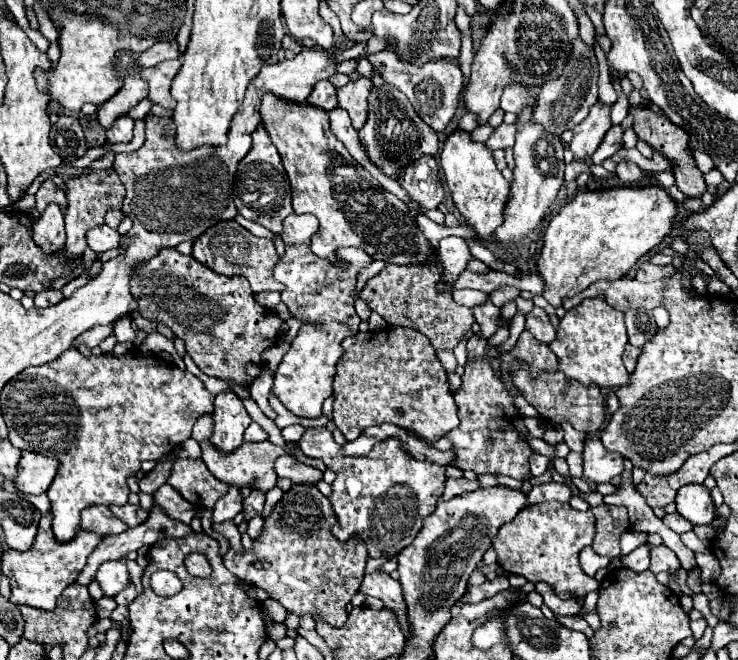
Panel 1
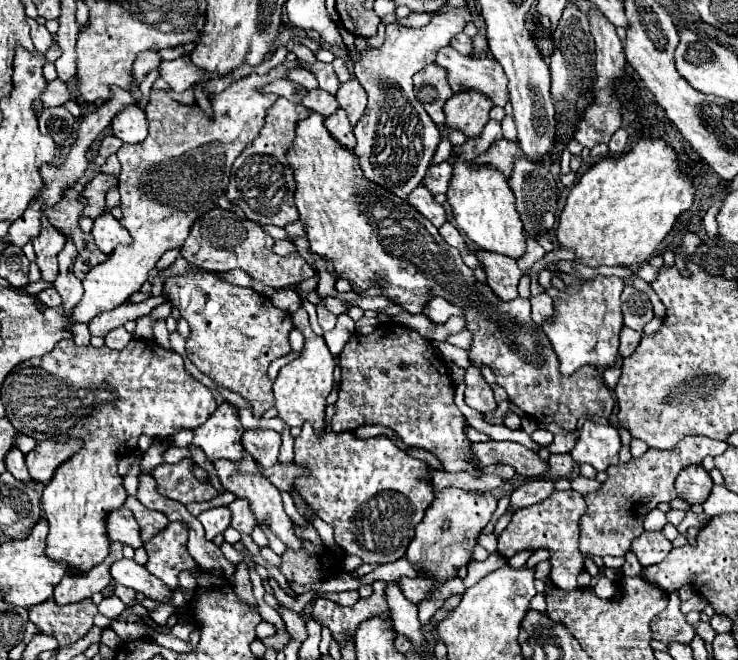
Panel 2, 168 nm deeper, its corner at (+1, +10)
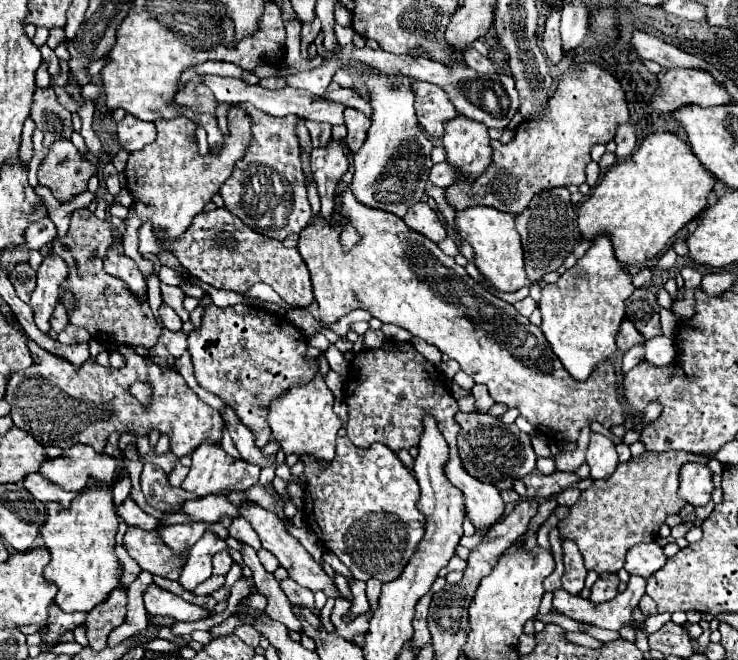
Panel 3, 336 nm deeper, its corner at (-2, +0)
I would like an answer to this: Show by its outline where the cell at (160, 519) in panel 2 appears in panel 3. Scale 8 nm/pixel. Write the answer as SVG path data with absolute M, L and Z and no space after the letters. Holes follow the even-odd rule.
M175 524L175 526L161 526L157 528L157 536L161 536L161 542L173 550L175 554L189 550L201 536L205 530L215 532L219 538L227 538L227 528L217 524Z

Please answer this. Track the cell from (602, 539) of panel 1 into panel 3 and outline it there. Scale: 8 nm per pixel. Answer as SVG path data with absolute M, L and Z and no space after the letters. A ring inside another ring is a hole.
M643 452L637 458L631 458L627 464L619 464L615 474L603 480L595 480L591 488L587 488L581 498L577 500L577 504L571 506L571 514L565 520L565 524L561 522L559 532L565 538L575 540L575 544L579 546L579 552L585 558L585 568L587 570L595 570L597 574L601 572L617 572L623 562L625 562L625 554L629 548L633 548L635 544L641 542L653 542L657 538L659 526L665 522L665 518L669 514L677 514L683 506L685 500L679 498L677 488L679 488L679 470L685 462L709 462L709 456L701 456L701 454L693 454L693 452Z

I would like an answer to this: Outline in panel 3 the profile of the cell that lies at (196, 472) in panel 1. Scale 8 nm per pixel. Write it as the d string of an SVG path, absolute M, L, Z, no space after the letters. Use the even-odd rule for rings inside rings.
M145 462L143 466L141 490L145 494L147 504L163 514L173 514L177 512L177 508L181 508L181 504L185 504L185 500L197 498L197 496L189 496L189 492L185 492L183 488L171 486L167 474L151 462Z

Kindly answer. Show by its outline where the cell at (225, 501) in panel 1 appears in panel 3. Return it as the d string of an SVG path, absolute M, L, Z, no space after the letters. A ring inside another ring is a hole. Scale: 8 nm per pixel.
M205 532L205 536L201 536L201 540L197 540L197 544L193 548L189 548L189 560L181 572L179 584L185 590L193 590L197 584L205 582L211 576L211 558L213 554L225 550L227 544L223 540L217 540L217 536L213 536L213 532Z

